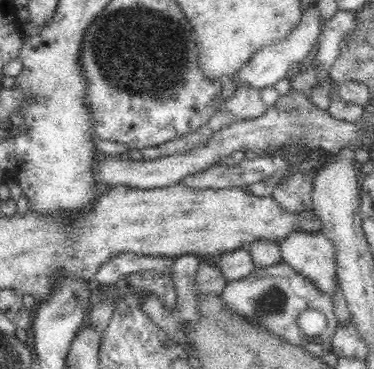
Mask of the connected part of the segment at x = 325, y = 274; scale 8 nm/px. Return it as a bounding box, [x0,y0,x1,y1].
[278,231,336,296]

